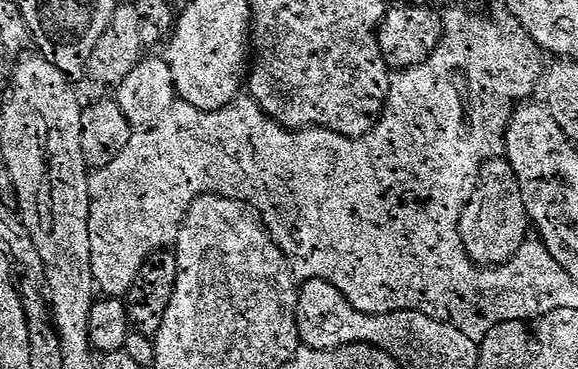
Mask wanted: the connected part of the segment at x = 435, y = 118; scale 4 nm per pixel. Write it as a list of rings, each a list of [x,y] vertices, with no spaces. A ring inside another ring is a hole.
[[[506,20],[506,28],[508,28],[508,31],[506,32],[502,32],[502,30],[500,30],[500,32],[494,32],[494,36],[490,34],[490,40],[486,40],[486,42],[484,42],[484,48],[474,48],[474,52],[472,52],[472,54],[464,54],[464,50],[460,50],[460,54],[456,54],[456,50],[452,50],[452,42],[447,42],[447,40],[445,40],[445,38],[450,38],[450,36],[444,36],[441,38],[440,45],[436,47],[436,51],[431,54],[428,61],[420,63],[419,66],[410,66],[406,70],[399,71],[399,73],[389,81],[388,101],[384,104],[384,113],[381,114],[380,120],[376,123],[374,129],[372,129],[369,134],[362,136],[361,138],[347,138],[338,132],[323,128],[290,130],[286,126],[281,126],[275,118],[268,117],[263,108],[261,108],[261,106],[258,105],[258,103],[250,96],[237,96],[233,102],[228,106],[223,106],[220,110],[199,110],[185,102],[179,100],[176,101],[176,103],[168,109],[166,116],[162,116],[162,120],[160,122],[157,122],[156,125],[151,128],[145,129],[143,132],[137,133],[130,140],[130,144],[126,144],[126,148],[122,148],[122,152],[118,152],[118,156],[110,165],[104,166],[101,170],[95,171],[95,173],[93,173],[88,179],[88,191],[90,192],[90,220],[88,221],[88,231],[90,232],[90,252],[92,253],[92,275],[96,281],[99,293],[110,298],[123,299],[125,295],[127,295],[129,288],[134,284],[136,275],[140,273],[140,269],[144,266],[145,262],[147,262],[150,255],[158,254],[167,251],[169,248],[175,247],[176,238],[180,235],[180,225],[182,225],[184,218],[188,215],[188,209],[192,207],[194,200],[198,200],[203,196],[203,194],[217,194],[223,198],[233,198],[239,202],[244,202],[259,214],[260,219],[264,221],[268,235],[276,241],[278,248],[288,257],[288,262],[292,265],[292,273],[296,275],[297,279],[315,280],[317,283],[327,284],[334,288],[338,288],[338,292],[342,292],[342,296],[347,300],[348,305],[351,306],[353,310],[357,310],[358,313],[378,315],[398,312],[399,310],[413,310],[414,312],[422,312],[426,316],[430,316],[434,320],[441,322],[444,318],[444,286],[448,286],[448,314],[452,314],[452,282],[456,282],[456,286],[460,286],[460,294],[464,294],[464,258],[468,253],[464,251],[464,247],[460,244],[460,214],[464,210],[470,195],[473,193],[474,187],[478,181],[480,169],[482,169],[484,164],[492,157],[499,157],[504,154],[505,130],[496,130],[496,134],[492,134],[492,138],[488,138],[488,130],[492,130],[492,126],[488,126],[488,114],[510,116],[517,104],[531,99],[528,97],[530,97],[535,90],[538,90],[538,87],[542,82],[542,75],[546,70],[545,63],[542,64],[540,62],[535,62],[535,60],[532,59],[534,43],[532,41],[532,37],[522,29],[520,23],[515,20]],[[506,40],[508,40],[508,54],[504,54],[504,56],[502,56],[502,60],[504,60],[504,64],[502,64],[502,66],[506,68],[506,58],[508,58],[508,70],[502,70],[502,72],[500,72],[500,82],[502,82],[502,84],[500,84],[500,98],[496,98],[496,100],[492,100],[492,102],[484,102],[484,98],[480,98],[479,94],[476,93],[474,80],[494,80],[494,58],[492,58],[492,56],[494,56],[494,44],[504,44]]]

